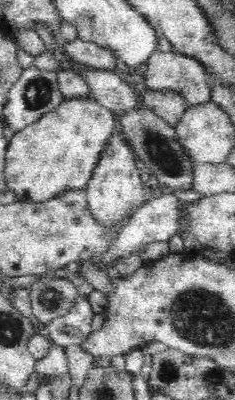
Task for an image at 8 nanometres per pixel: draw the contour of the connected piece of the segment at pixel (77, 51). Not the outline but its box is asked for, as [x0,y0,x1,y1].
[60,37,118,69]

